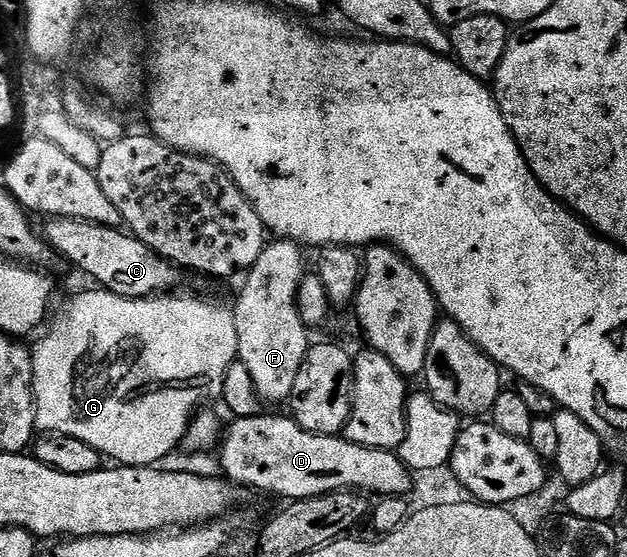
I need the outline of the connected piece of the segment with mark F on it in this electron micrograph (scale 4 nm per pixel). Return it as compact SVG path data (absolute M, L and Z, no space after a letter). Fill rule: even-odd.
M277 238L272 242L265 246L262 257L258 257L256 264L243 276L244 288L241 289L236 307L232 311L238 333L238 362L250 369L250 377L254 377L254 389L265 404L280 403L283 399L284 402L291 400L294 377L298 377L298 369L302 369L302 361L310 346L310 331L305 327L296 304L298 289L306 274L305 248L291 239Z

